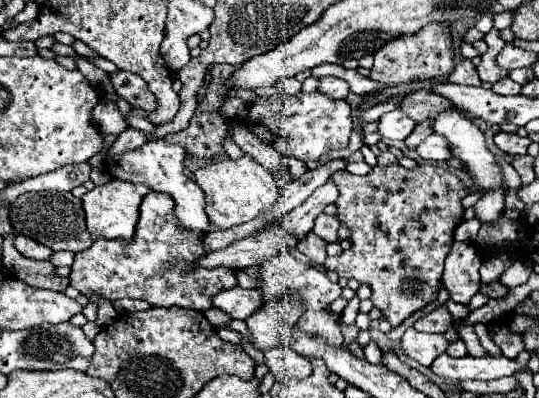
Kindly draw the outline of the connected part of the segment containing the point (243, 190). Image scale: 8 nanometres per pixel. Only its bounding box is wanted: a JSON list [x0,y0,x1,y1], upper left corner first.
[194,156,280,228]

